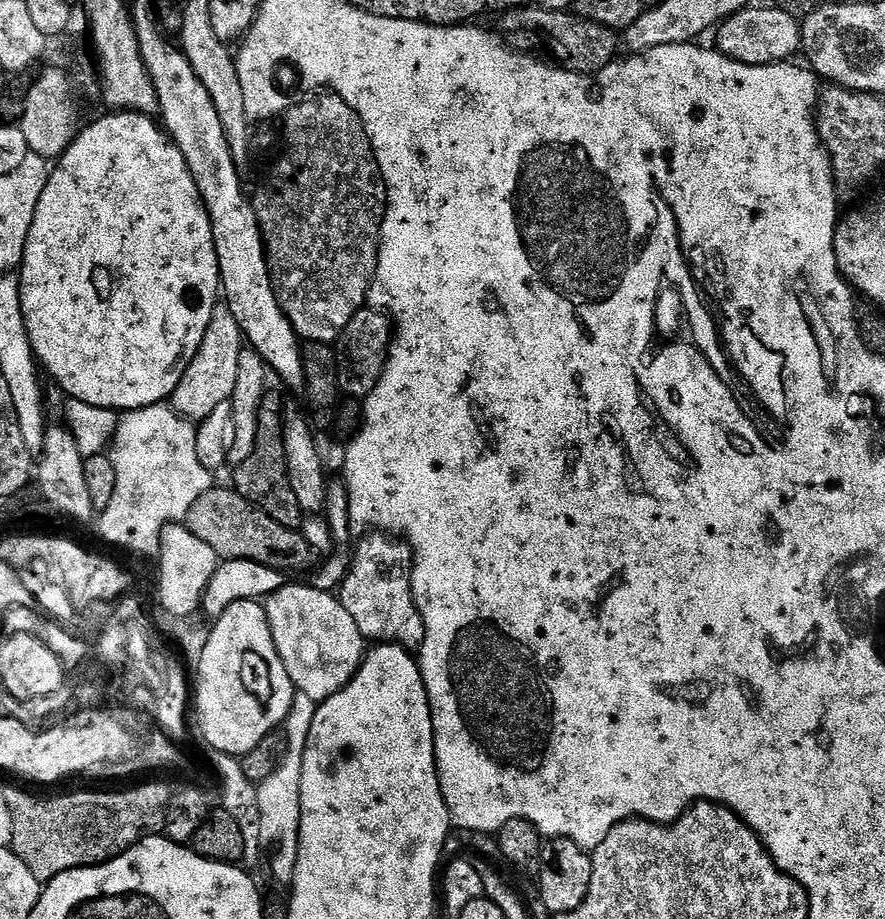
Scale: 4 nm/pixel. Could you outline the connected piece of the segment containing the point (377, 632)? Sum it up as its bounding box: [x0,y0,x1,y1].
[338,530,426,650]

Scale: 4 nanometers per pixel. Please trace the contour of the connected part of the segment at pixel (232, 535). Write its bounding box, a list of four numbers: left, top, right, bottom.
[186,486,313,574]

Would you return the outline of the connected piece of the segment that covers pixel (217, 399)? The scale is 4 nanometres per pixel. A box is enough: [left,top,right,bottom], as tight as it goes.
[171,303,245,422]

